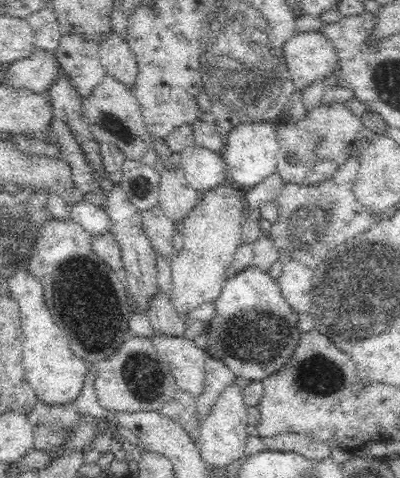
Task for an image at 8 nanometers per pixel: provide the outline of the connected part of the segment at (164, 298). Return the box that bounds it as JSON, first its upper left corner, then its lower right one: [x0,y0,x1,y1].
[147,288,184,335]

